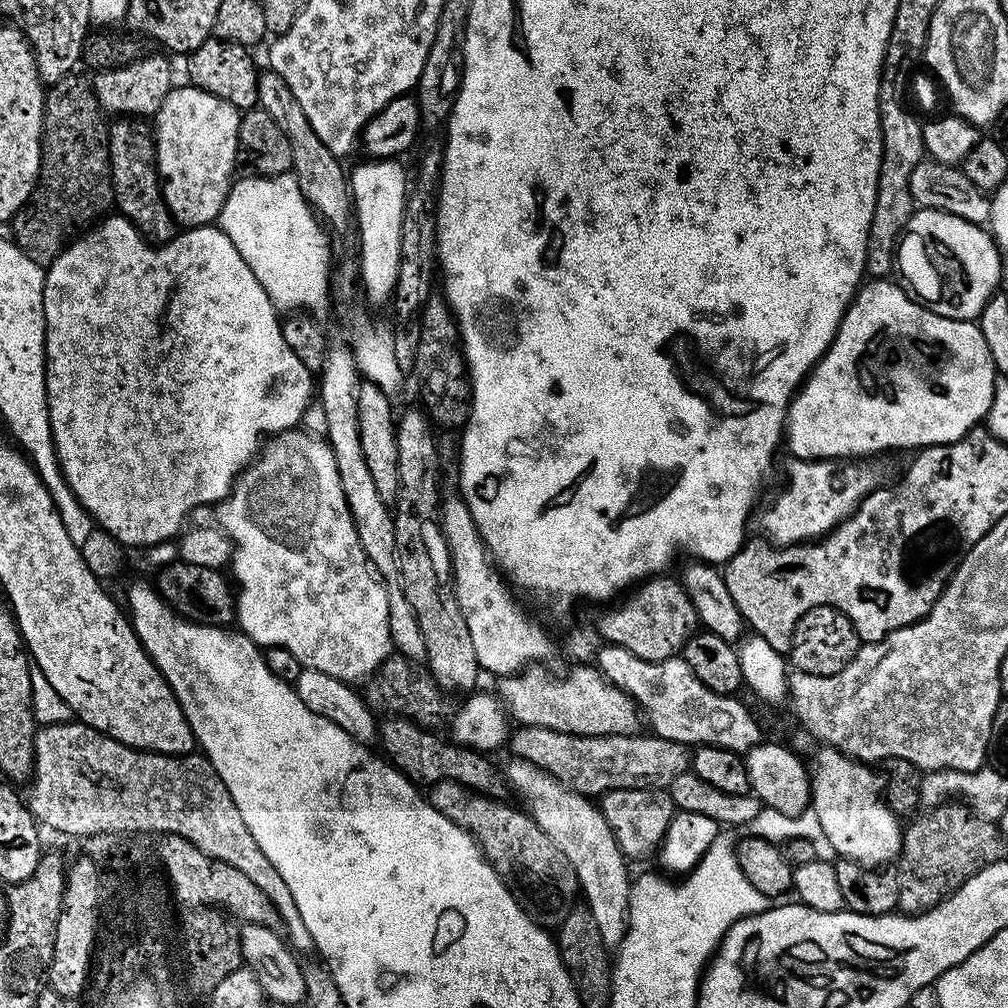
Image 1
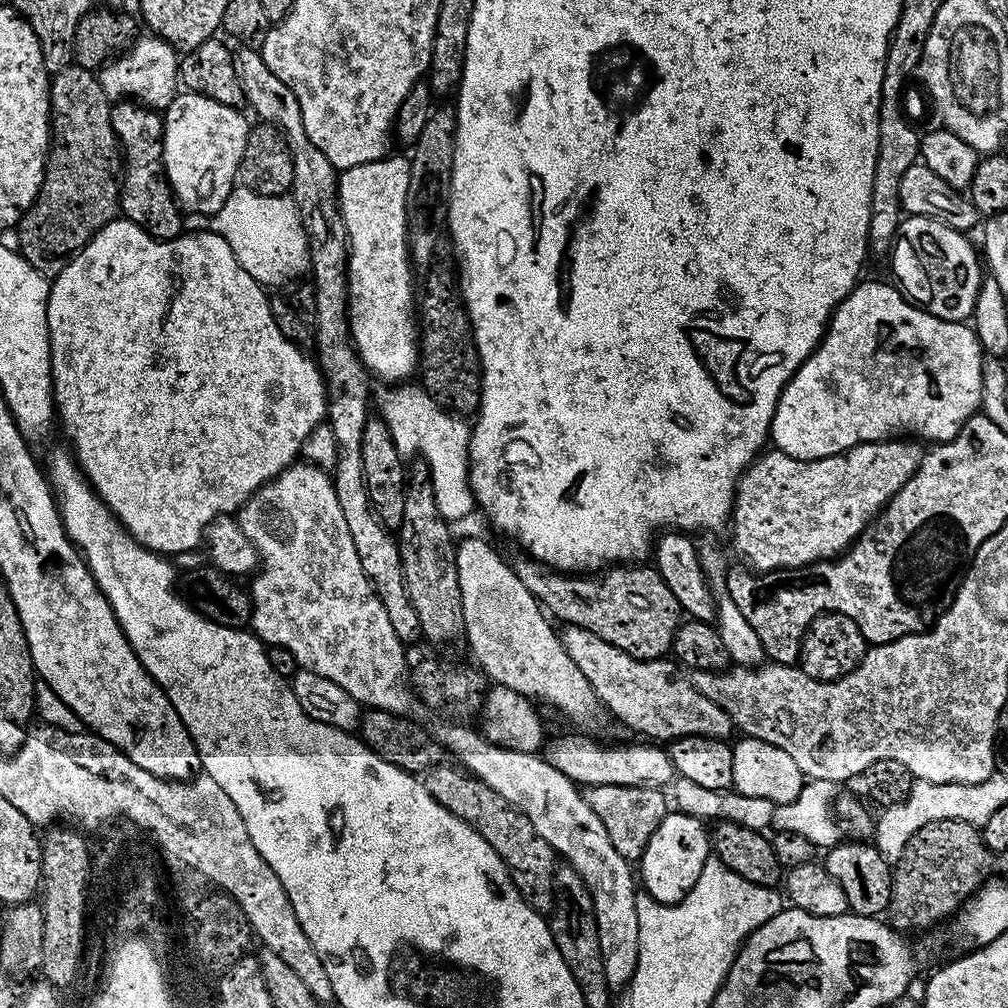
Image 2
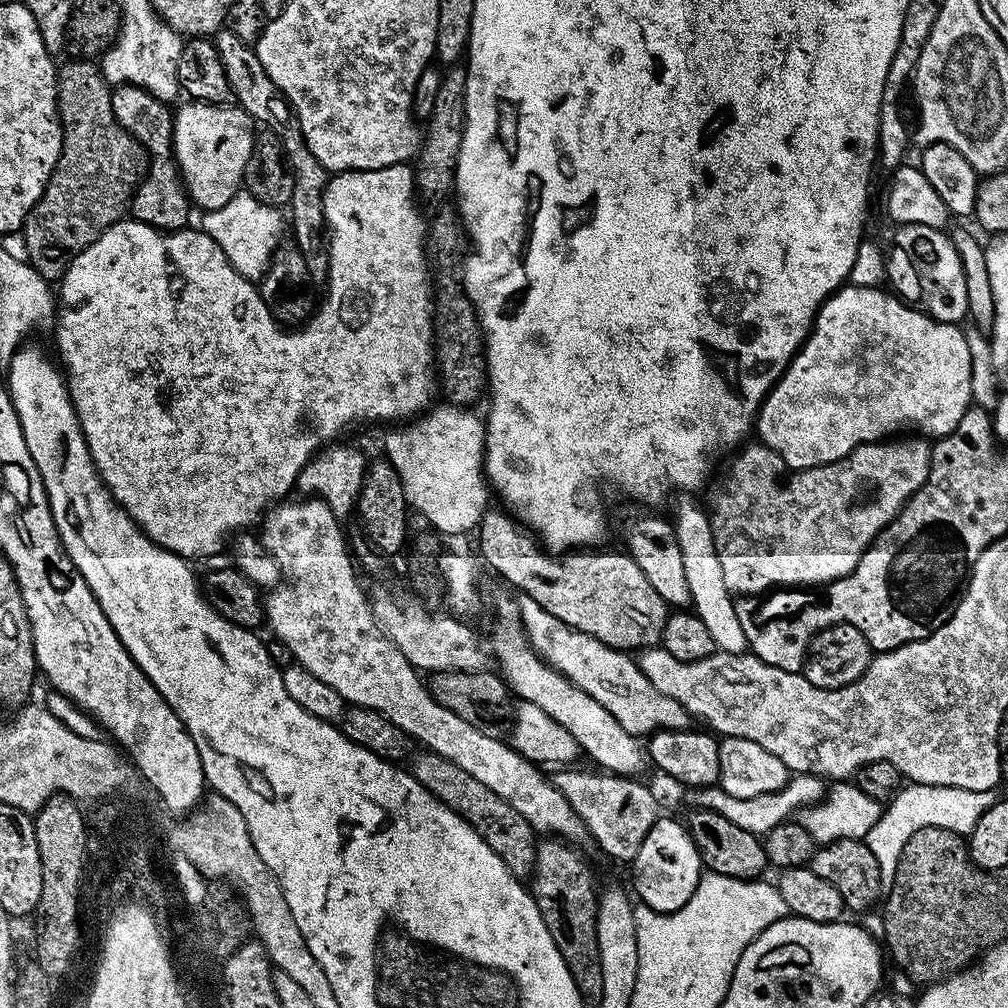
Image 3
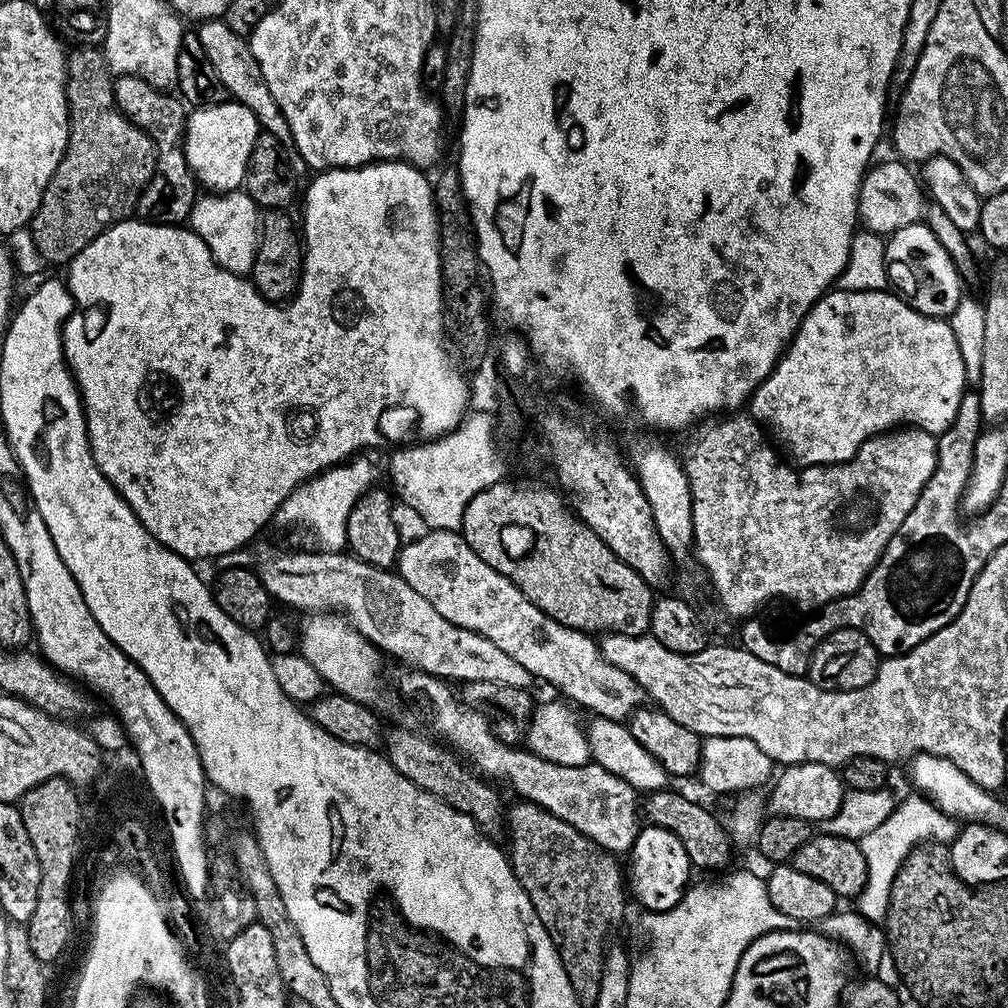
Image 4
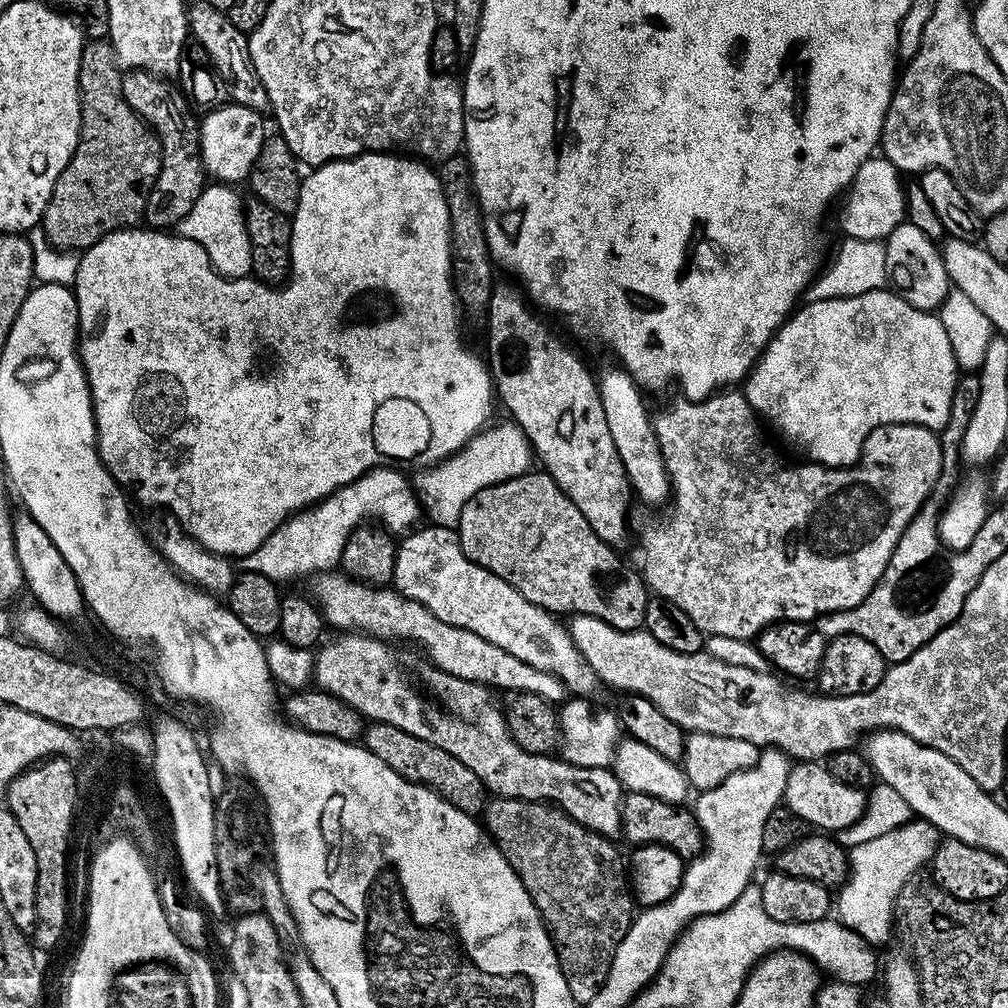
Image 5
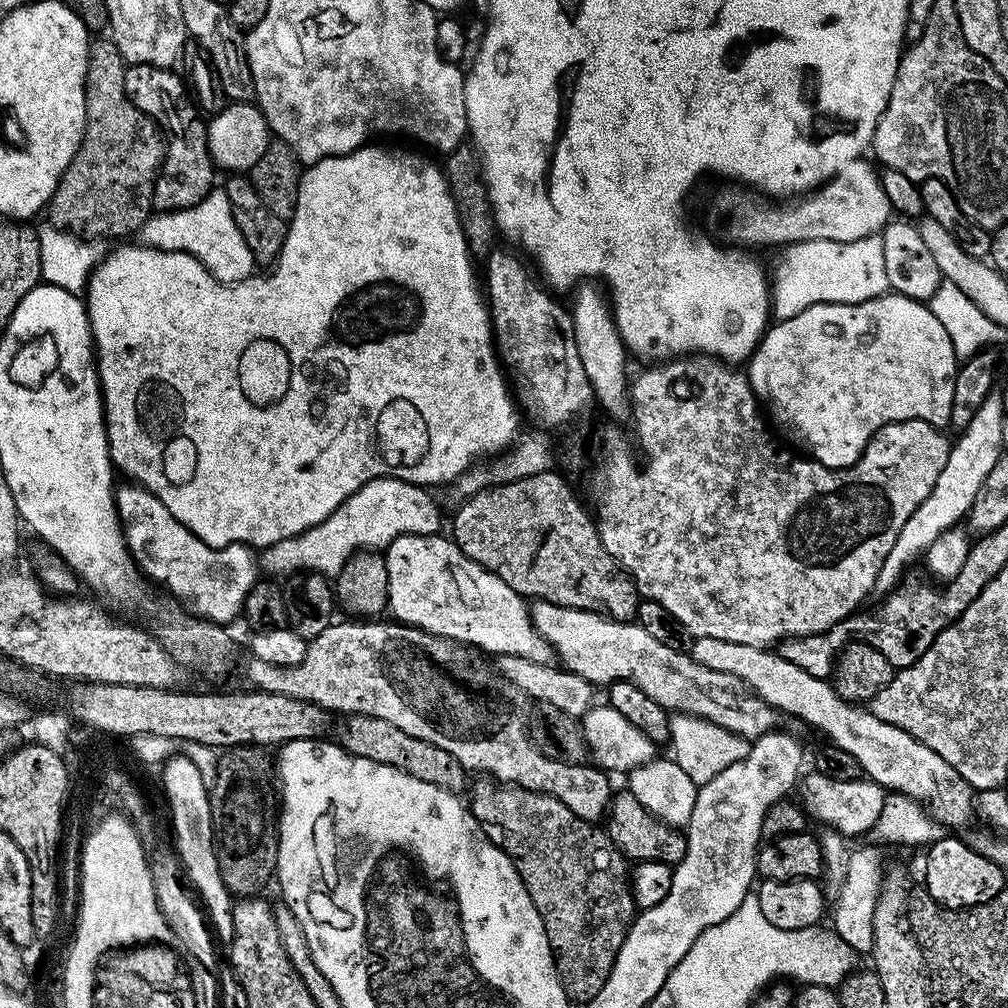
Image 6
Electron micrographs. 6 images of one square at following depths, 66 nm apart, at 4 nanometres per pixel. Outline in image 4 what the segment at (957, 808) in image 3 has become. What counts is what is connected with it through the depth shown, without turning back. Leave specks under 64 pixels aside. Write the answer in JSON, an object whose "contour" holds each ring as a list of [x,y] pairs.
{"contour":[[[920,794],[912,796],[897,803],[894,810],[878,826],[864,835],[858,843],[867,864],[867,885],[856,898],[857,911],[872,923],[883,923],[888,913],[890,890],[893,888],[894,878],[898,870],[916,847],[933,844],[942,846],[950,844],[956,839],[959,825],[953,817],[945,815],[940,808],[927,797]]]}

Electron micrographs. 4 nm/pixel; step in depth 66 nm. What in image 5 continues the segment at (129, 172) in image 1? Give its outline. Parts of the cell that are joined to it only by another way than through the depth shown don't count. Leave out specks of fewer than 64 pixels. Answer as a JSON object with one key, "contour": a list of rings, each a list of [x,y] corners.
{"contour":[[[141,68],[123,73],[122,98],[126,98],[130,110],[137,112],[160,139],[160,173],[146,198],[143,223],[156,230],[171,229],[180,225],[186,214],[194,210],[194,202],[198,202],[206,187],[206,173],[200,163],[197,113],[188,97],[171,79],[156,76],[153,72],[143,72]]]}

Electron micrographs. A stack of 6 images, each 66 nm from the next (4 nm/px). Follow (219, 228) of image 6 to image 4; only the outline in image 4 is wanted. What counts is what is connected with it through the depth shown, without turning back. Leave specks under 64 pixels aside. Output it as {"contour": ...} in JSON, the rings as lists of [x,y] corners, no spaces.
{"contour":[[[243,190],[204,194],[197,199],[196,205],[192,208],[190,227],[193,232],[198,234],[198,238],[202,238],[202,242],[206,242],[206,246],[210,246],[210,254],[218,264],[221,264],[226,270],[236,273],[237,276],[247,277],[251,273],[252,263],[256,257],[256,247],[260,241],[260,218],[258,205]]]}

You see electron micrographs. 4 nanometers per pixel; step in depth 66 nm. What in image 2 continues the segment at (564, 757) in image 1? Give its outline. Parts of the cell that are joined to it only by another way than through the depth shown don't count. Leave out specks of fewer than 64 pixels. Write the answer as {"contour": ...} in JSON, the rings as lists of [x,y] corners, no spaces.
{"contour":[[[560,736],[553,744],[551,741],[547,745],[546,759],[555,768],[562,770],[562,774],[566,774],[566,778],[573,780],[577,786],[638,786],[663,789],[671,785],[674,773],[667,751],[652,742],[640,743],[644,744],[620,744],[617,748],[607,748],[588,736]]]}

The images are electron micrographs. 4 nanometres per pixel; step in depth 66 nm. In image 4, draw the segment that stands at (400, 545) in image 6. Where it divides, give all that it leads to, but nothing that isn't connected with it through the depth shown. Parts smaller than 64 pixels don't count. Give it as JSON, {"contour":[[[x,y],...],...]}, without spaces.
{"contour":[[[438,529],[425,531],[424,534],[425,536],[420,536],[409,544],[407,541],[401,547],[398,573],[414,590],[418,590],[442,617],[494,642],[495,646],[521,663],[537,681],[545,680],[546,683],[553,684],[561,692],[557,692],[561,697],[567,698],[573,705],[581,704],[582,707],[589,708],[592,711],[590,713],[597,717],[624,722],[645,703],[646,697],[638,682],[630,678],[630,674],[618,670],[618,666],[610,663],[598,647],[597,641],[596,644],[592,641],[595,639],[589,633],[567,628],[565,624],[552,620],[545,612],[538,610],[538,606],[531,604],[518,590],[518,586],[514,586],[514,582],[498,574],[498,570],[486,566],[486,562],[482,562],[482,558],[474,554],[474,550],[470,550],[459,531],[447,532]]]}

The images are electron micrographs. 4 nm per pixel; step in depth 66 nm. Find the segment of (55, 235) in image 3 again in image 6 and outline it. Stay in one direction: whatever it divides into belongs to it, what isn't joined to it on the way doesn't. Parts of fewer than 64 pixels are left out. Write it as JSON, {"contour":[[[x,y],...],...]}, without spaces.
{"contour":[[[96,38],[89,43],[88,73],[86,74],[86,90],[84,91],[84,97],[86,98],[86,127],[84,128],[84,137],[80,143],[80,149],[74,154],[74,158],[70,162],[70,166],[62,174],[62,178],[58,182],[58,186],[54,190],[52,199],[49,200],[46,209],[47,219],[53,226],[59,228],[61,232],[68,232],[72,236],[81,237],[89,242],[99,241],[99,236],[124,236],[120,238],[128,238],[131,237],[128,236],[131,232],[139,233],[143,229],[144,223],[148,221],[149,216],[153,215],[154,212],[152,206],[154,186],[156,185],[156,179],[160,176],[160,167],[164,165],[166,137],[159,124],[155,124],[142,110],[138,110],[138,106],[134,106],[134,102],[130,102],[130,98],[126,94],[125,67],[126,65],[122,54],[118,50],[118,46],[110,38]]]}

